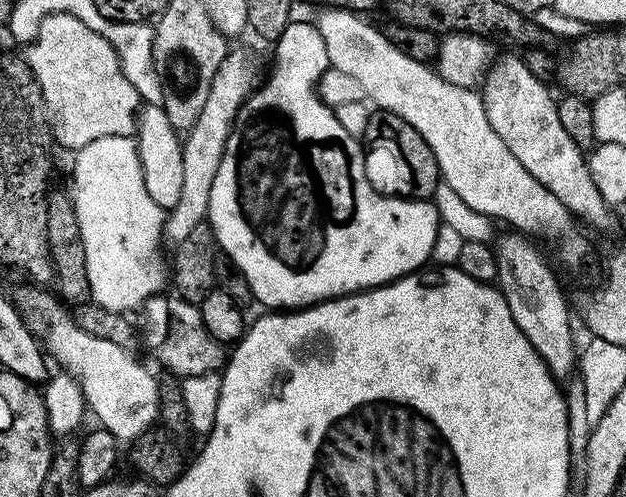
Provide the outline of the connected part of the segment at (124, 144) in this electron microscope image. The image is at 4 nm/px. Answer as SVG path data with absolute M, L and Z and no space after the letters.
M118 134L117 136L101 136L99 140L93 140L89 144L85 144L74 155L75 158L75 175L71 178L71 190L69 189L69 197L75 203L75 211L77 212L77 224L81 224L81 240L85 240L85 264L87 265L87 275L89 276L89 288L91 289L91 302L101 308L109 308L120 312L138 311L140 307L146 303L147 299L152 297L163 286L163 274L165 278L165 262L159 258L155 258L155 245L159 241L164 241L164 219L165 212L157 204L153 204L153 200L149 196L149 192L145 192L145 180L143 179L143 166L139 162L139 147L134 137L126 134Z

